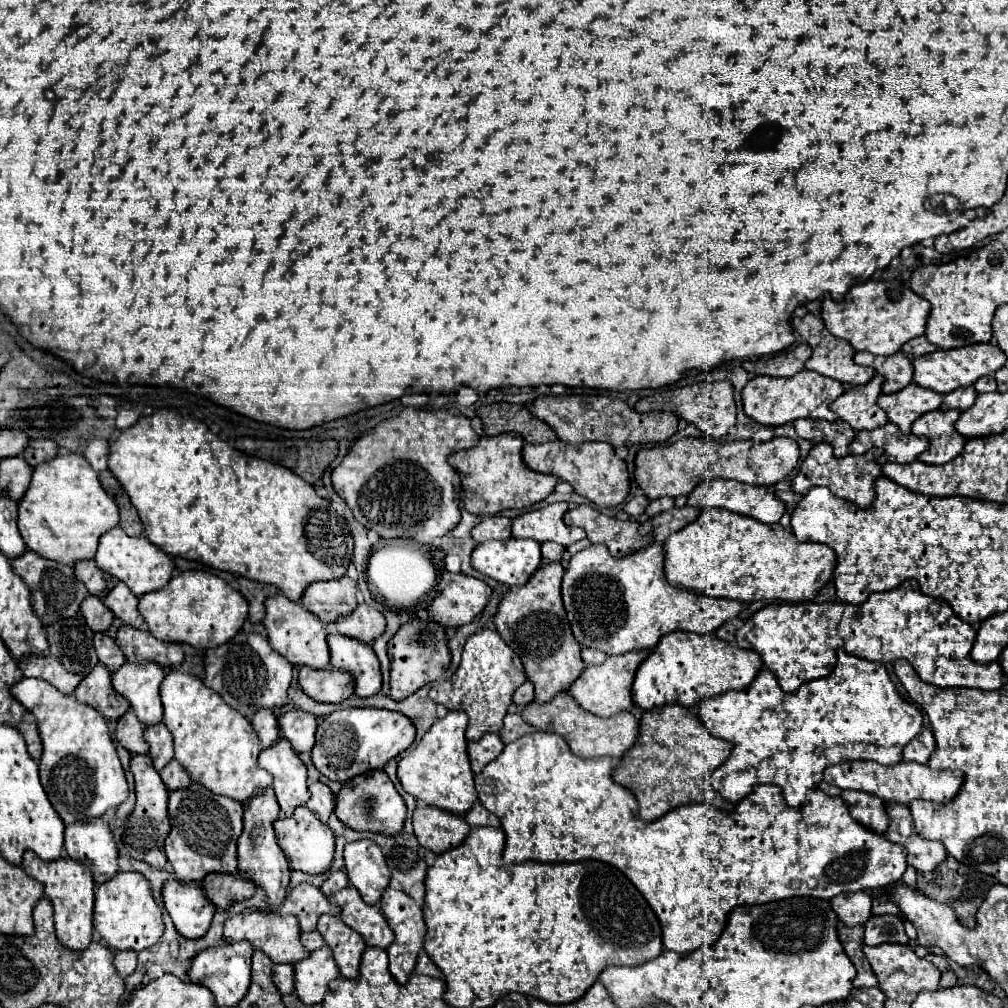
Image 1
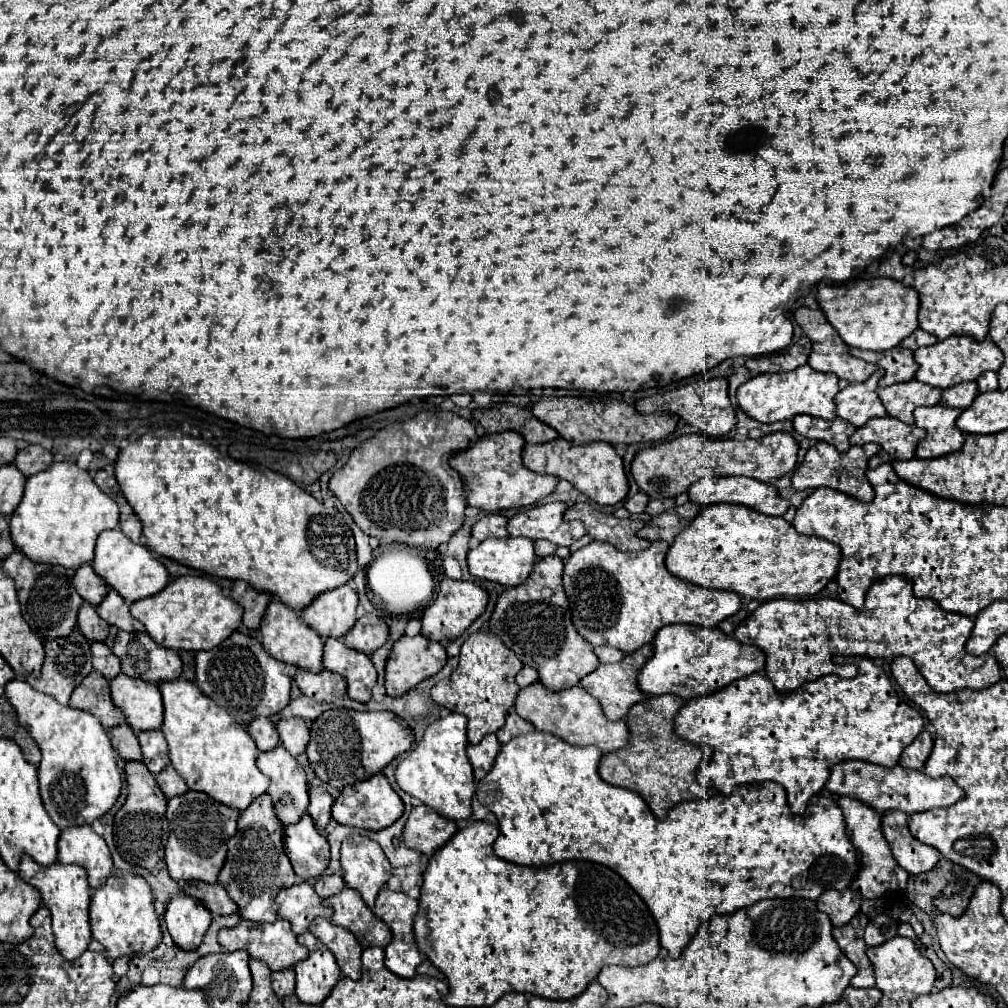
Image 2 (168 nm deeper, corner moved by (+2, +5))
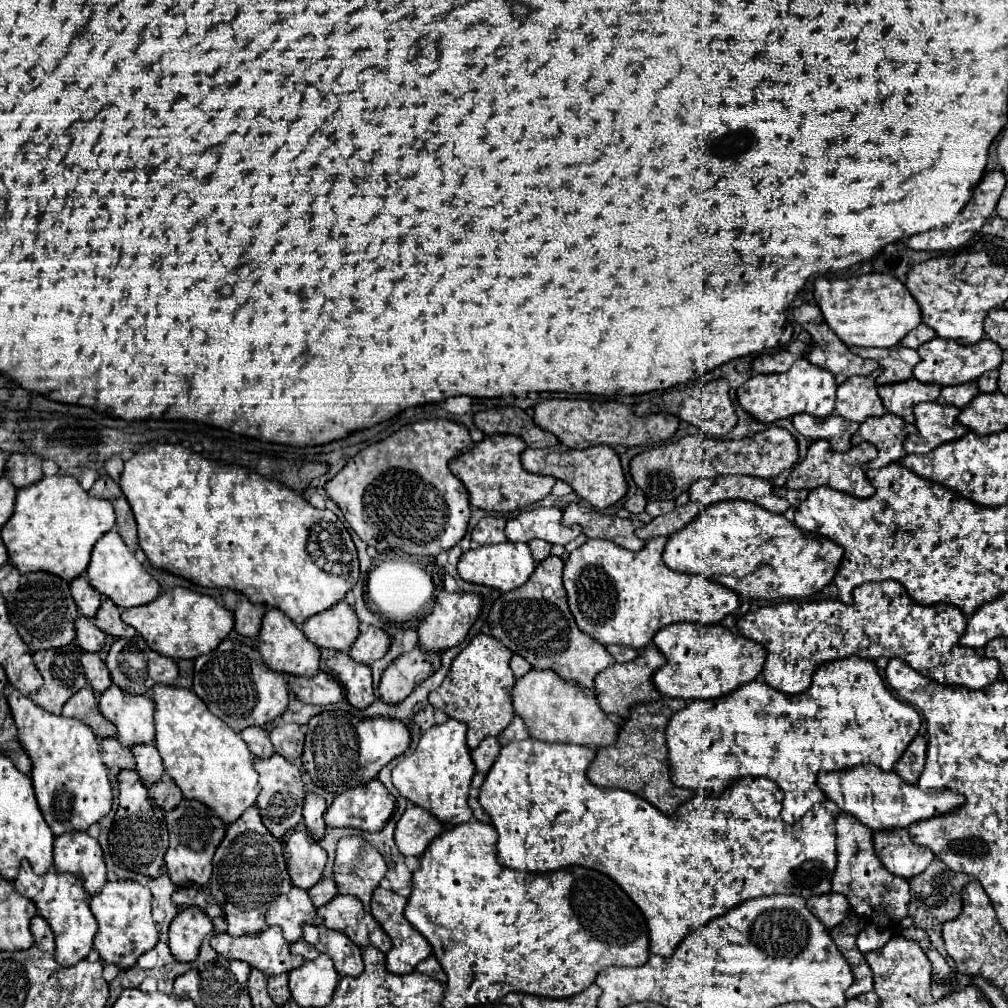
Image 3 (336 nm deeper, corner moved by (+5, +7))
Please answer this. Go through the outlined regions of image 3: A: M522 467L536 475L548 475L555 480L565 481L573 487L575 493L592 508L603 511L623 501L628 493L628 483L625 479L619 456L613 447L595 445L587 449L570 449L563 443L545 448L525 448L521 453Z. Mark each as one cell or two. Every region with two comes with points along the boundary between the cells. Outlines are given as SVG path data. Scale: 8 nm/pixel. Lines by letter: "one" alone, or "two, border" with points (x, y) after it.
A: one

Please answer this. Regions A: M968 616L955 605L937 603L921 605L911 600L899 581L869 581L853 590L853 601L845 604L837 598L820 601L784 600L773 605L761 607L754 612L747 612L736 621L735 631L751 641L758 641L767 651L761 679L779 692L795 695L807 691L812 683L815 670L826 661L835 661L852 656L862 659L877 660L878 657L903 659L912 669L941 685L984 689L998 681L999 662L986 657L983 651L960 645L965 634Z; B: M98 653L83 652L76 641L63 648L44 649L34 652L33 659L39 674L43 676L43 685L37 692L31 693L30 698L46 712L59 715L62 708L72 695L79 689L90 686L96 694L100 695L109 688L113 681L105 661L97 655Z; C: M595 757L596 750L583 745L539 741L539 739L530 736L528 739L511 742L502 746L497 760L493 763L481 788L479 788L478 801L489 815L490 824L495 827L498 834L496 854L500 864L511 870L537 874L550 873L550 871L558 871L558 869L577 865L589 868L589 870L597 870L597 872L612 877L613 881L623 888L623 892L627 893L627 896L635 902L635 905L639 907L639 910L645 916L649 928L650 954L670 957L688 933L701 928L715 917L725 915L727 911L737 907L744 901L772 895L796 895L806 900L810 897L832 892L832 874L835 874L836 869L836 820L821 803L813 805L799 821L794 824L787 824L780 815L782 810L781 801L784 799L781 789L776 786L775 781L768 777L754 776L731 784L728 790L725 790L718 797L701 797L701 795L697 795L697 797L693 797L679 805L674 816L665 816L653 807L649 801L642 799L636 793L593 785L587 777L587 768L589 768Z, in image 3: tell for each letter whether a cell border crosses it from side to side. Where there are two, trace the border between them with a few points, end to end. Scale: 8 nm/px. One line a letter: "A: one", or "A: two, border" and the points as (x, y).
A: one
B: two, border (83, 652), (80, 663), (88, 685)
C: one

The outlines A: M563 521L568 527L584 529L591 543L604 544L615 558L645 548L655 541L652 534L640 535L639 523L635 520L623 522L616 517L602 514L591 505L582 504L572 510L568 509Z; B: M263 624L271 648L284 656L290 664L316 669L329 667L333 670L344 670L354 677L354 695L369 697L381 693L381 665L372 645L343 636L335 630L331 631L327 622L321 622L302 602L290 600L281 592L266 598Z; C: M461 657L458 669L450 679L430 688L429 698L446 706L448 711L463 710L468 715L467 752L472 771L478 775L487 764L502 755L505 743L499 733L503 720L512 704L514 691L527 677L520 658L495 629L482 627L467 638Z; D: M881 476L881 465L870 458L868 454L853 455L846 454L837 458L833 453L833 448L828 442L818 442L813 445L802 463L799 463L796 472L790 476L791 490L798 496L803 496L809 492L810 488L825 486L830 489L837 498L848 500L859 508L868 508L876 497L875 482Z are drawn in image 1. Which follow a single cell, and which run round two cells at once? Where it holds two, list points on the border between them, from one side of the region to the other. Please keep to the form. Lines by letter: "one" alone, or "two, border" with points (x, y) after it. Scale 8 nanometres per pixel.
A: one
B: two, border (330, 630), (326, 637), (329, 666)
C: two, border (498, 733), (484, 733), (478, 739), (467, 741)
D: one

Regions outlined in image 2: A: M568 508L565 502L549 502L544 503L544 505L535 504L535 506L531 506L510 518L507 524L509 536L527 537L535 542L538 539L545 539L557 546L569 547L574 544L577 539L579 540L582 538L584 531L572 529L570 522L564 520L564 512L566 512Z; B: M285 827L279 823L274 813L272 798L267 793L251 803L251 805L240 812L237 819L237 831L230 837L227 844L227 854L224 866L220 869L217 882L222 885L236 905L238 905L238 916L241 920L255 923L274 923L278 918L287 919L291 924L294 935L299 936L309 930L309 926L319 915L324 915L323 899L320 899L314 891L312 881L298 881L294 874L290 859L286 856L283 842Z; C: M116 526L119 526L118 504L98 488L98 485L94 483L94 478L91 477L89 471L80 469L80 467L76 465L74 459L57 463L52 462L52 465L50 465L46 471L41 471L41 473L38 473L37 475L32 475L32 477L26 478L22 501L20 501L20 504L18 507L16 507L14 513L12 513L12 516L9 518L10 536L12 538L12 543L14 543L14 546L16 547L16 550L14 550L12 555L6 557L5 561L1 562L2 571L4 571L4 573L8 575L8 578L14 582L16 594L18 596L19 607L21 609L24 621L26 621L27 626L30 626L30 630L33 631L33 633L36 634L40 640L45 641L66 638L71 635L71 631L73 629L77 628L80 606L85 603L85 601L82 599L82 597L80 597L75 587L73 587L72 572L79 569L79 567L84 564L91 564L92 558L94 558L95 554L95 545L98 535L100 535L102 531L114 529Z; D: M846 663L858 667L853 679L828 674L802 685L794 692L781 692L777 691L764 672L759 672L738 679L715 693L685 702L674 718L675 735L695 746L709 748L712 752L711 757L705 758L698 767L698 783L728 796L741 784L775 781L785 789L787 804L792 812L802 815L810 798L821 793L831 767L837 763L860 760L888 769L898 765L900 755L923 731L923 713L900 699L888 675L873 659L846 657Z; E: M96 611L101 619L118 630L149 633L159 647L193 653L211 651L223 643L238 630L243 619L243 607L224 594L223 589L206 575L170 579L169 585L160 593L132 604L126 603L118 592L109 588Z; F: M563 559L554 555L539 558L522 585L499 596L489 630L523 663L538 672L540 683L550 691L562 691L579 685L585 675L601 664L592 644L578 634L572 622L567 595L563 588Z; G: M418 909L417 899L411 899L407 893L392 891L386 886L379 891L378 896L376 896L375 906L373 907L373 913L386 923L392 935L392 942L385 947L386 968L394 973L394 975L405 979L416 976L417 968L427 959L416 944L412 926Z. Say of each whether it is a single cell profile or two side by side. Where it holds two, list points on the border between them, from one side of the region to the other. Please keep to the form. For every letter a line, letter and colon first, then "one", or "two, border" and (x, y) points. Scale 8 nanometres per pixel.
A: one
B: two, border (297, 880), (294, 884), (282, 888), (275, 897), (277, 915), (279, 917)
C: two, border (16, 550), (35, 562), (57, 564), (72, 571)
D: one
E: two, border (129, 604), (129, 613), (144, 627), (145, 631)
F: one
G: one

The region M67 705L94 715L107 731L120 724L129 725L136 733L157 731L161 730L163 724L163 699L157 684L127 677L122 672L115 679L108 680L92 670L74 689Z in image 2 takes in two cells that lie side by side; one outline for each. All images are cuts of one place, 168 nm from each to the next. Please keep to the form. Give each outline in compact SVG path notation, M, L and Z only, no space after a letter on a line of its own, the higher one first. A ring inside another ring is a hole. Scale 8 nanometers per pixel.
M93 670L74 689L67 705L94 715L107 731L117 725L127 724L122 711L112 703L109 680Z
M121 672L109 680L109 691L114 707L122 711L136 733L161 730L164 706L157 684Z

